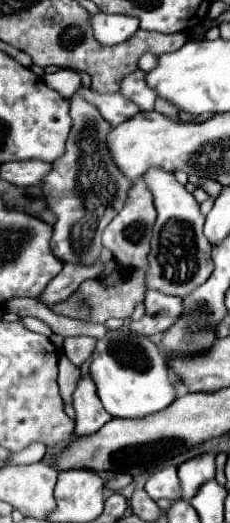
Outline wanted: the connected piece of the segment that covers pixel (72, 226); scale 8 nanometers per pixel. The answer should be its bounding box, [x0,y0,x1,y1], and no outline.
[41,98,131,266]

